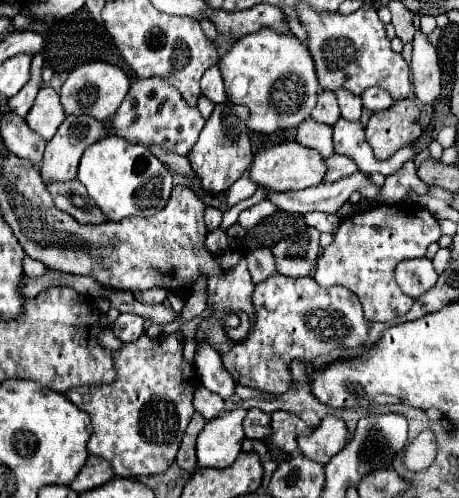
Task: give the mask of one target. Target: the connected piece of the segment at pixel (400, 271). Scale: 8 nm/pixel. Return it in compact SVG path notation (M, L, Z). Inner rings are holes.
M405 259L395 269L395 279L401 291L413 299L429 291L437 283L437 273L429 259Z

